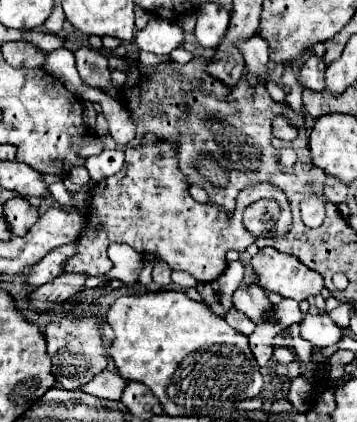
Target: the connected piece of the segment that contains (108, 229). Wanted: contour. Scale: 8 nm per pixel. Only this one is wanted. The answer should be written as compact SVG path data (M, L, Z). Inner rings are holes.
M168 141L152 145L126 147L126 161L122 171L96 183L90 195L90 211L84 233L78 237L76 253L68 259L66 273L86 273L102 277L110 271L112 261L106 255L110 243L126 243L136 253L152 253L170 265L170 269L188 271L198 283L210 283L218 279L226 269L226 251L246 251L256 237L243 225L243 211L260 199L274 199L281 206L280 218L268 235L287 233L292 225L292 215L286 195L270 183L258 183L240 193L233 217L216 205L200 205L188 191L186 175L180 171L176 161L176 149ZM96 225L104 225L102 231L94 231Z

